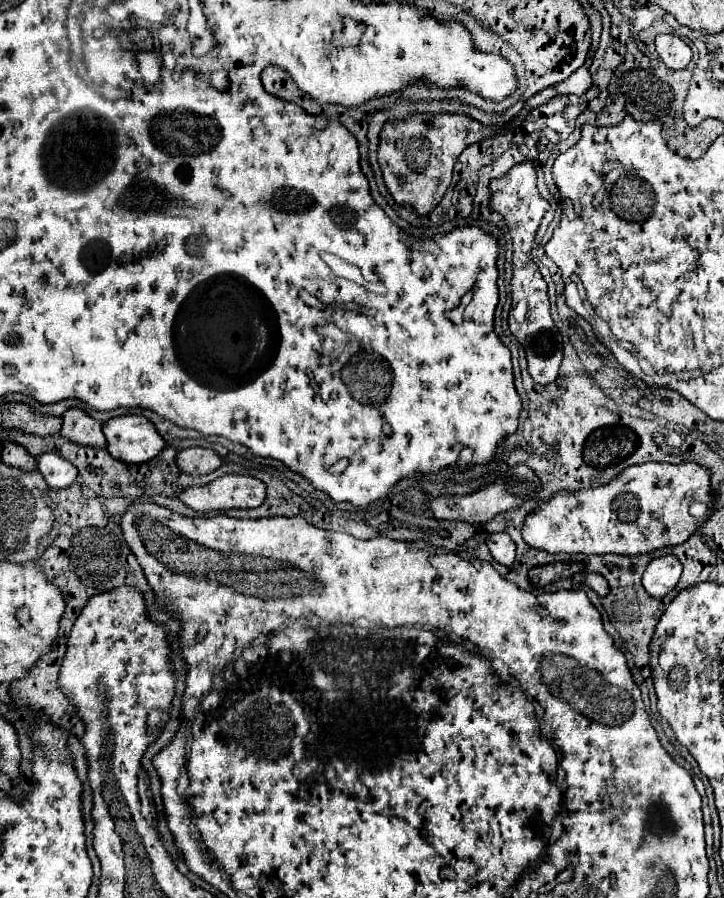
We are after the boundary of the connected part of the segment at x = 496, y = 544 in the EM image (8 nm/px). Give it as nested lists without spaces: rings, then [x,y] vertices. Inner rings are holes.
[[[495,532],[495,534],[489,534],[487,536],[487,548],[491,552],[491,556],[503,564],[503,566],[511,566],[515,562],[515,544],[513,540],[503,534],[503,532]]]

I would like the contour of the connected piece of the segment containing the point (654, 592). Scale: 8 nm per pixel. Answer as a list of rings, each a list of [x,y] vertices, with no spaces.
[[[673,554],[659,556],[647,564],[643,574],[643,586],[651,596],[663,598],[677,586],[679,576],[681,576],[681,562],[677,560],[677,556]]]

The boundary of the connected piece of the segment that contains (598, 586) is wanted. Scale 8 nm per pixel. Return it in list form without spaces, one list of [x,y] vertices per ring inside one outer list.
[[[587,572],[587,574],[585,574],[585,584],[587,584],[589,588],[593,588],[599,596],[607,596],[607,594],[609,594],[609,584],[607,584],[607,580],[605,580],[601,574]]]

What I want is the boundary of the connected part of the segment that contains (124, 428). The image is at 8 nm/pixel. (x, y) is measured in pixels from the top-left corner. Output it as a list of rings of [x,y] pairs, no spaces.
[[[145,416],[111,418],[103,424],[103,432],[109,454],[125,464],[149,462],[165,448],[165,442],[153,422]]]

